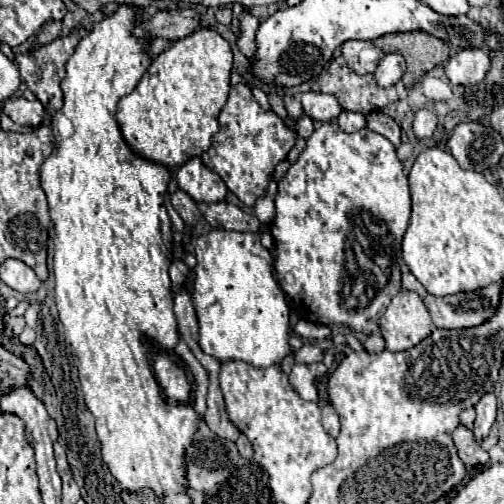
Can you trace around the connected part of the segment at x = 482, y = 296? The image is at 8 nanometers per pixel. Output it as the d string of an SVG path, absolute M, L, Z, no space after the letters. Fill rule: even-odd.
M489 285L471 293L425 297L425 307L433 323L441 329L465 329L487 321L499 305L501 285Z

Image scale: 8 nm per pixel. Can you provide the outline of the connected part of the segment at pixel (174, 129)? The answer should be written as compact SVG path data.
M201 27L191 35L177 39L169 49L159 53L153 59L151 67L141 77L141 81L137 83L137 87L119 101L117 121L129 147L141 157L161 163L167 169L177 169L187 159L203 155L213 145L213 135L219 131L217 115L221 113L229 97L231 67L233 67L233 53L229 43L209 27Z

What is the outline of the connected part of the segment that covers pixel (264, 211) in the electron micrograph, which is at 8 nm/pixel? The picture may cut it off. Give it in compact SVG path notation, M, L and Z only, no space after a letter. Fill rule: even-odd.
M269 189L267 195L255 203L255 215L261 223L269 223L273 219L273 211L275 211L273 195L275 195L275 189Z

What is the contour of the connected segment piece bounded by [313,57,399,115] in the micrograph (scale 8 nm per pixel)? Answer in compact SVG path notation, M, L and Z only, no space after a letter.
M335 57L329 63L329 67L313 85L313 91L331 93L337 97L343 111L357 111L363 115L379 111L399 99L395 87L379 87L373 73L357 75L347 67L343 57Z

